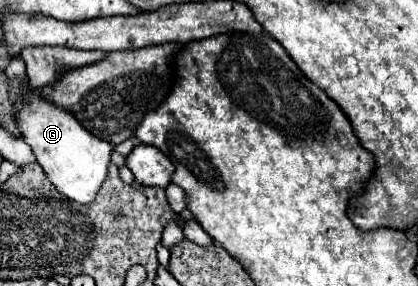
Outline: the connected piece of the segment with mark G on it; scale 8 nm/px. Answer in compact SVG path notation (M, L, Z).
M31 102L27 110L19 110L17 126L23 138L27 138L27 144L31 144L31 148L35 150L37 162L49 174L47 178L63 196L79 204L95 202L109 172L113 152L111 144L95 138L93 134L83 130L79 122L71 118L71 114L63 114L63 110L47 106L47 102Z

